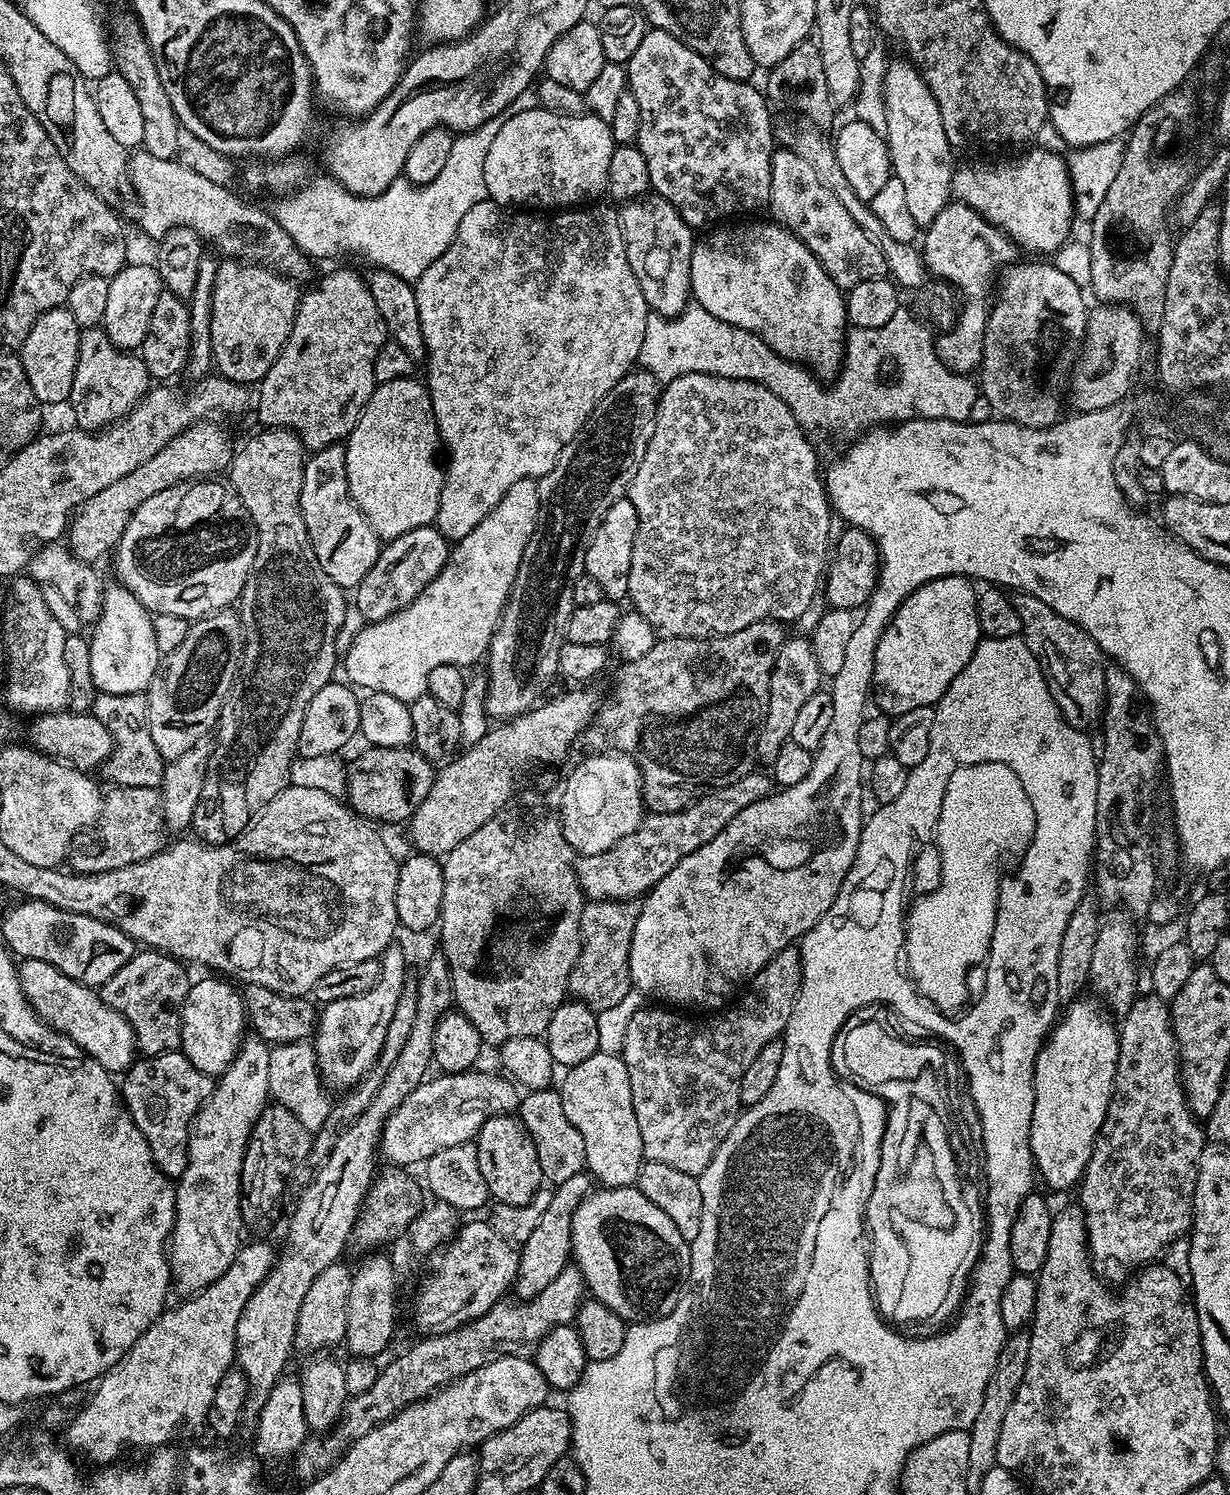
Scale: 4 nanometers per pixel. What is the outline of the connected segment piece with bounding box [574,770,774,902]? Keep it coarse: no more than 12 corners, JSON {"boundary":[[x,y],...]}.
{"boundary":[[759,770],[680,812],[645,815],[574,867],[589,901],[643,897],[746,806],[772,795]]}

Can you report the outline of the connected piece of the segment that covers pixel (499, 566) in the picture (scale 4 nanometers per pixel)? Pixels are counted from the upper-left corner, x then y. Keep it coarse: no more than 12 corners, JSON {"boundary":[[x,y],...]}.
{"boundary":[[514,482],[405,608],[365,623],[349,685],[411,702],[485,659],[536,529]]}

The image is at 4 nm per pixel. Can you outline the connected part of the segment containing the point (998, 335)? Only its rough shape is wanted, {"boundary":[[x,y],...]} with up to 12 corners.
{"boundary":[[1052,262],[1003,269],[978,388],[1024,428],[1061,419],[1088,333]]}

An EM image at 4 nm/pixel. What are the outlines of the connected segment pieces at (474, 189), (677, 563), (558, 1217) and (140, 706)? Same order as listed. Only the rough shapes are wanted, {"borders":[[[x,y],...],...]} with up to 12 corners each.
{"borders":[[[505,117],[459,133],[434,182],[356,196],[327,174],[275,201],[305,256],[409,282],[488,199]],[[752,380],[663,385],[628,483],[659,639],[813,607],[834,513]],[[587,1171],[552,1188],[519,1245],[514,1292],[533,1300],[569,1267],[574,1210],[593,1191]],[[101,692],[91,715],[112,735],[113,785],[159,789],[164,765],[143,692]]]}

